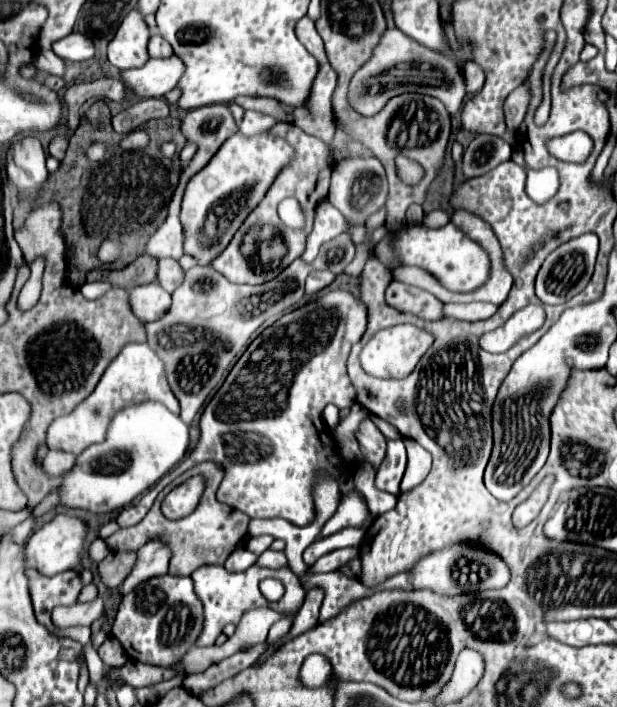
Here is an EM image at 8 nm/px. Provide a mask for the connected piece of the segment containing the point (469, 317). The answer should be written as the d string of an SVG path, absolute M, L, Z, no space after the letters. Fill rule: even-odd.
M446 304L442 308L444 316L456 318L456 320L466 320L466 322L486 320L486 318L494 316L496 310L498 310L498 306L494 306L494 304Z

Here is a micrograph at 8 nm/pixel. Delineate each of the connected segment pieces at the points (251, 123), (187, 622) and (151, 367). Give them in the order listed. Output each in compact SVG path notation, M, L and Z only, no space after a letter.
M248 110L244 114L244 120L240 124L240 130L244 134L256 134L256 132L262 132L262 130L268 130L268 128L274 128L280 120L270 116L270 114L262 114L262 112L256 112L256 110Z
M162 574L144 580L122 598L112 624L112 636L120 640L124 652L132 660L166 668L180 662L180 658L192 648L200 634L202 620L202 604L192 590L192 578Z
M132 342L132 344L126 344L120 350L120 354L110 362L106 372L102 374L96 390L82 404L78 404L74 412L70 412L68 416L60 416L52 422L52 426L48 428L48 448L60 448L66 452L80 454L90 444L104 440L112 412L118 412L120 408L124 408L128 404L144 402L144 400L158 400L158 402L166 404L172 412L176 412L176 414L180 412L178 400L166 380L164 362L160 360L160 356L146 342L144 344Z

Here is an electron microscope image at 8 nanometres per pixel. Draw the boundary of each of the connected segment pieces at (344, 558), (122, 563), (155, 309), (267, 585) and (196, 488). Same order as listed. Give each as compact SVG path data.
M340 548L340 550L328 552L322 558L318 558L318 562L312 566L312 572L334 572L336 568L342 568L344 564L354 560L356 556L358 556L356 548Z
M112 552L104 562L98 564L102 582L110 590L118 588L126 580L126 576L132 572L136 560L138 560L136 552Z
M152 282L146 286L136 286L130 292L130 304L136 316L140 316L140 320L152 322L168 312L172 296L158 282Z
M262 580L260 592L268 602L278 602L284 596L284 584L280 580Z
M192 476L180 486L176 486L162 502L164 516L170 518L184 518L198 506L202 494L206 490L206 478L204 476Z

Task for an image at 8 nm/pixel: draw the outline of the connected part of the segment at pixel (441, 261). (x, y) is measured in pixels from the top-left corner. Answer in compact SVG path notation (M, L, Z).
M452 222L442 228L424 228L422 224L402 226L394 232L394 256L402 266L418 266L430 272L446 290L452 292L474 292L484 286L490 276L488 252Z

